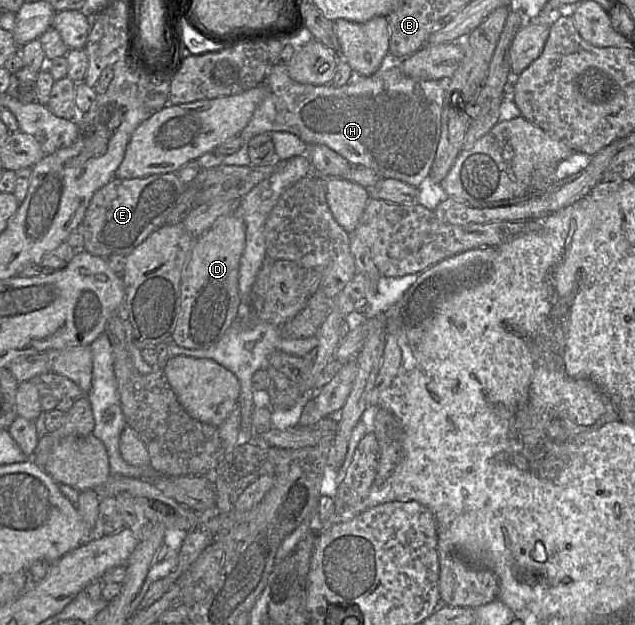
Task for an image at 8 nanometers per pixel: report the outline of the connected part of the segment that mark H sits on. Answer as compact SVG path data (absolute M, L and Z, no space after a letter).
M388 53L374 74L362 76L353 71L349 81L340 87L297 83L289 77L286 66L270 66L264 80L264 97L239 133L241 147L235 153L224 156L222 164L250 165L248 143L251 138L260 133L286 131L297 135L307 145L326 145L350 164L366 166L381 178L398 179L418 188L430 174L436 156L441 135L444 91L440 80L419 80L406 76L401 69L402 61Z

